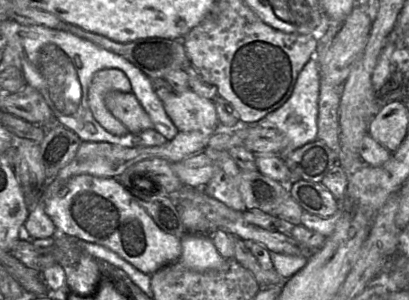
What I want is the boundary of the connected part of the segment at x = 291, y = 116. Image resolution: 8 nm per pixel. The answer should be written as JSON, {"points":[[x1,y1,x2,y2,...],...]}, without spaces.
{"points":[[312,57,301,70,289,99,277,110,269,113,264,122,283,134,287,145,279,154,285,162,296,149,318,140,318,115,320,95,320,71,316,57]]}

